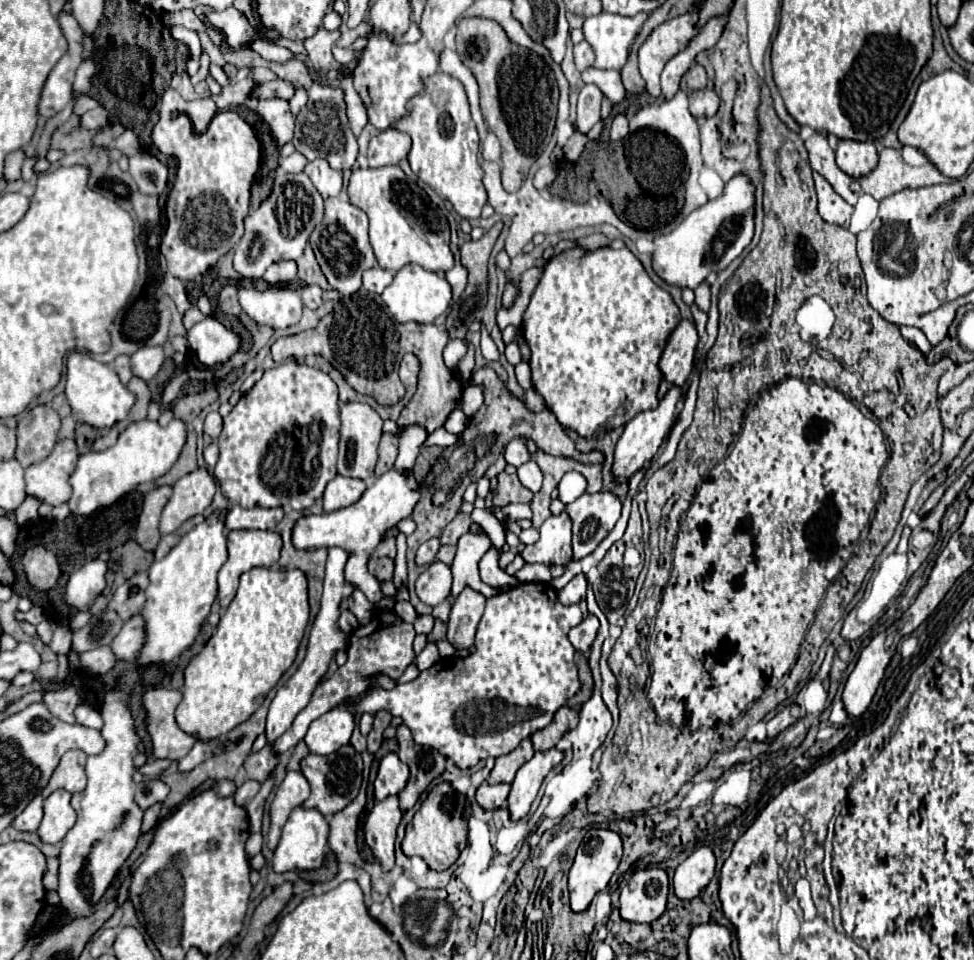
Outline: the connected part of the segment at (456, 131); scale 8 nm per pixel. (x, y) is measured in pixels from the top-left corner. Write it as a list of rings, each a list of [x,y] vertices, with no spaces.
[[[437,72],[435,76],[429,76],[427,80],[423,80],[423,84],[425,84],[425,92],[419,96],[413,96],[407,102],[407,116],[403,116],[403,120],[397,120],[393,128],[409,134],[413,140],[407,160],[411,164],[411,170],[418,176],[418,185],[426,193],[427,186],[431,186],[443,200],[449,200],[453,204],[459,216],[469,218],[469,220],[479,218],[483,206],[487,204],[487,192],[483,188],[483,168],[479,166],[479,160],[477,160],[479,134],[469,114],[469,102],[467,102],[465,88],[463,84],[459,84],[459,80],[455,80],[453,76],[447,76],[445,72]]]

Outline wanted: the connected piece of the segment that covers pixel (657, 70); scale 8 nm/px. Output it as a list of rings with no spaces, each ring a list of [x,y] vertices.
[[[689,12],[677,18],[671,18],[657,26],[649,38],[639,46],[637,50],[637,62],[639,62],[639,72],[643,80],[647,82],[647,92],[655,98],[661,96],[661,82],[659,76],[663,72],[663,66],[677,56],[689,40],[697,34],[695,30],[697,24],[697,14]]]

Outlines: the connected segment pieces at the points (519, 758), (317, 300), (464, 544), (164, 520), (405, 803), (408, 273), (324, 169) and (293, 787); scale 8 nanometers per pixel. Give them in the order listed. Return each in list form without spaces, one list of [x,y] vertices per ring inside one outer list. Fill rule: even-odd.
[[[523,740],[519,744],[519,748],[515,748],[513,752],[509,752],[507,756],[499,756],[497,762],[495,762],[495,768],[491,770],[491,776],[489,776],[489,784],[501,784],[501,782],[513,782],[515,778],[515,772],[527,762],[533,758],[533,746],[531,746],[531,740]]]
[[[305,286],[301,290],[301,296],[303,296],[303,304],[307,308],[317,308],[321,304],[321,288],[319,286]]]
[[[465,534],[459,538],[459,544],[457,544],[457,556],[451,564],[451,570],[453,570],[453,586],[451,586],[451,598],[455,600],[459,596],[459,592],[465,588],[465,586],[471,586],[475,590],[481,590],[481,594],[485,598],[491,598],[491,596],[497,596],[501,590],[499,588],[493,588],[493,586],[487,586],[481,582],[479,578],[479,560],[481,556],[487,552],[489,548],[489,540],[485,536],[475,536],[475,534]]]
[[[199,468],[183,476],[173,486],[173,494],[161,512],[161,524],[159,524],[161,536],[175,532],[191,516],[203,514],[203,510],[211,504],[213,494],[215,494],[215,482],[205,468]]]
[[[405,724],[397,728],[397,742],[399,742],[397,754],[411,770],[407,786],[403,788],[403,792],[399,792],[399,806],[401,810],[409,810],[417,804],[419,796],[427,790],[433,778],[443,774],[447,758],[441,756],[439,752],[429,752],[425,746],[415,744],[411,730]]]
[[[407,264],[401,268],[395,276],[395,280],[385,288],[383,302],[387,304],[389,312],[397,322],[433,322],[437,316],[441,316],[449,302],[451,302],[451,286],[445,278],[441,278],[435,272],[429,272],[417,264]]]
[[[323,158],[313,160],[313,162],[309,162],[309,164],[305,166],[303,172],[311,178],[313,186],[319,190],[319,194],[321,194],[325,200],[331,198],[331,196],[339,196],[341,186],[343,186],[343,176],[341,176],[339,170],[333,170],[333,168],[327,164],[327,160],[323,160]]]
[[[287,772],[281,788],[277,790],[277,794],[271,802],[271,810],[269,810],[269,814],[271,814],[271,828],[269,828],[269,836],[267,836],[269,850],[273,850],[277,846],[281,828],[283,828],[287,816],[291,814],[291,810],[301,806],[307,798],[309,798],[307,778],[301,772]]]

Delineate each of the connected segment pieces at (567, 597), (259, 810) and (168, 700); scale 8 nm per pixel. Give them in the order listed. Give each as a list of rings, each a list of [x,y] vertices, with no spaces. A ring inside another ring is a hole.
[[[577,574],[565,588],[561,588],[557,592],[557,598],[565,606],[569,606],[569,604],[577,604],[579,600],[583,600],[585,592],[587,592],[587,578],[585,578],[585,574]]]
[[[269,777],[264,783],[262,783],[261,789],[255,798],[253,798],[246,806],[246,812],[249,818],[251,832],[261,831],[264,805],[272,791],[273,786],[274,779],[273,777]]]
[[[151,688],[143,694],[145,708],[145,724],[147,734],[153,746],[153,758],[169,758],[173,762],[187,756],[195,738],[187,736],[175,722],[175,708],[181,702],[179,690],[167,688]]]

